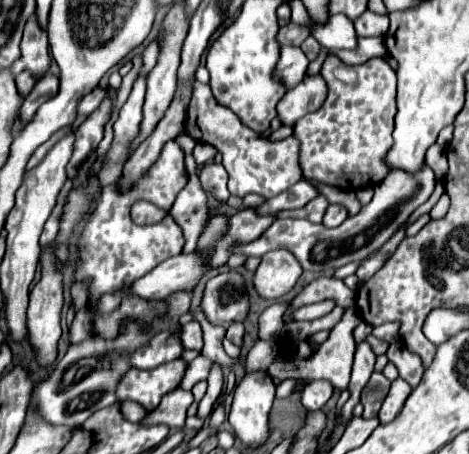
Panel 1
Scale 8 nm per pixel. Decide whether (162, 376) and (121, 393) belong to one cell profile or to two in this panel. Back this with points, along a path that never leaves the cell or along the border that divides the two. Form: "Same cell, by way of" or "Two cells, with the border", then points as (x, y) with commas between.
Same cell, by way of (136, 382)

